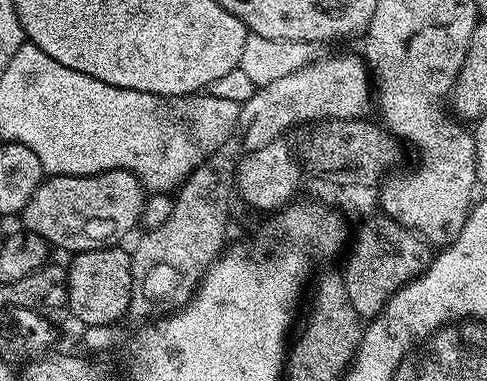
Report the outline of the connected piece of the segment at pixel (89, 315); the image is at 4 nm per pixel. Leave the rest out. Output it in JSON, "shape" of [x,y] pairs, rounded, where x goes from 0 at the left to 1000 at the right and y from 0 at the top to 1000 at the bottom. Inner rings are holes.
{"shape":[[[222,643],[218,654],[189,654],[168,664],[148,667],[144,696],[138,696],[142,730],[142,822],[168,843],[168,856],[226,853],[244,840],[265,811],[265,798],[277,774],[277,740],[271,717],[271,680],[267,656],[240,643]]]}

